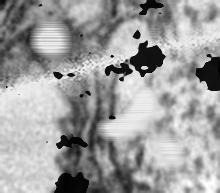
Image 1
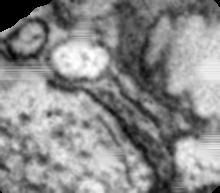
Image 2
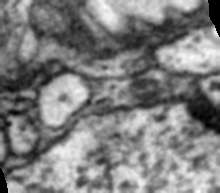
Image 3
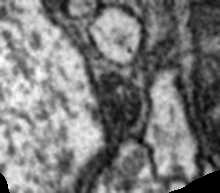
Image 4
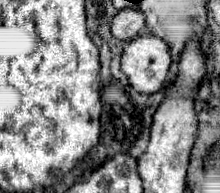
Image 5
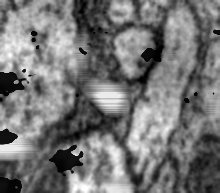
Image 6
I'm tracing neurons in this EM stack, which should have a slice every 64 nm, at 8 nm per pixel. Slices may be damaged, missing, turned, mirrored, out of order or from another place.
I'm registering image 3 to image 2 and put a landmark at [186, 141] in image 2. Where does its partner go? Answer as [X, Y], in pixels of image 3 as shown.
[184, 49]

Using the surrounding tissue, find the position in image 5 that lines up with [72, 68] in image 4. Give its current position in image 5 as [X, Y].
[89, 83]

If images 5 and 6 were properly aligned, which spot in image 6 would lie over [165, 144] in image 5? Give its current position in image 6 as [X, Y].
[146, 131]

